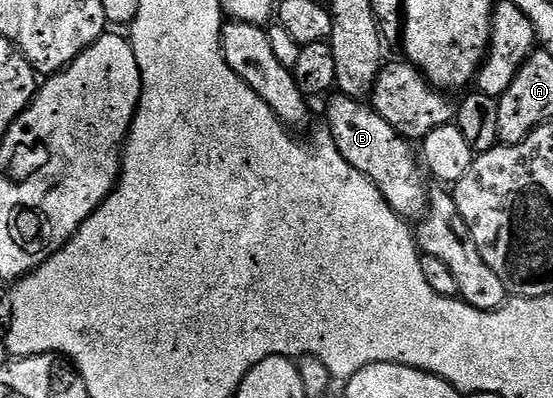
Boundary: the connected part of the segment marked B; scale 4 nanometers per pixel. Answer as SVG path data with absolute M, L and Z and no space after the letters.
M340 93L330 94L328 99L329 104L325 107L325 119L329 122L327 131L332 135L338 153L360 175L365 175L374 183L389 208L400 219L413 221L413 218L416 220L424 216L429 206L430 188L425 187L426 176L415 151L413 156L413 151L409 148L412 147L410 140L403 138L391 125L387 125L387 121L383 121L380 113L368 102Z

